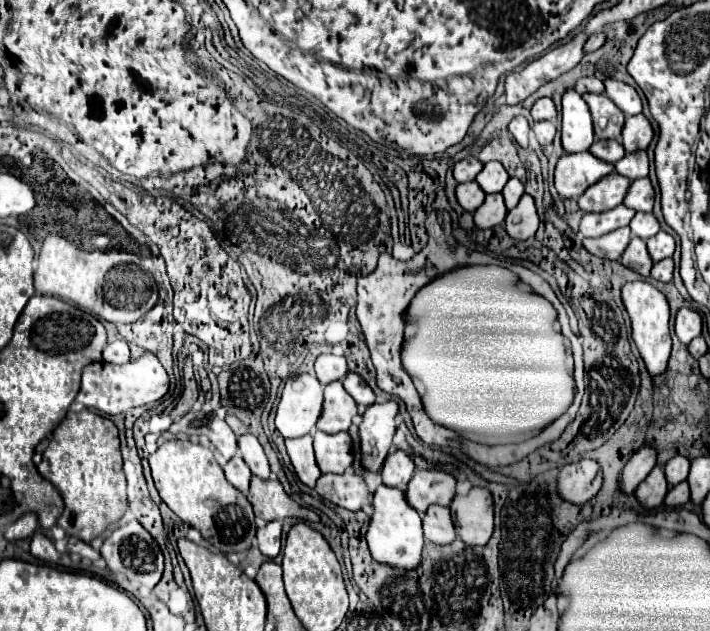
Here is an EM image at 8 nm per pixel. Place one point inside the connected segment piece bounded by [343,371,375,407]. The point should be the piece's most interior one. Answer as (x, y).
(356, 387)

